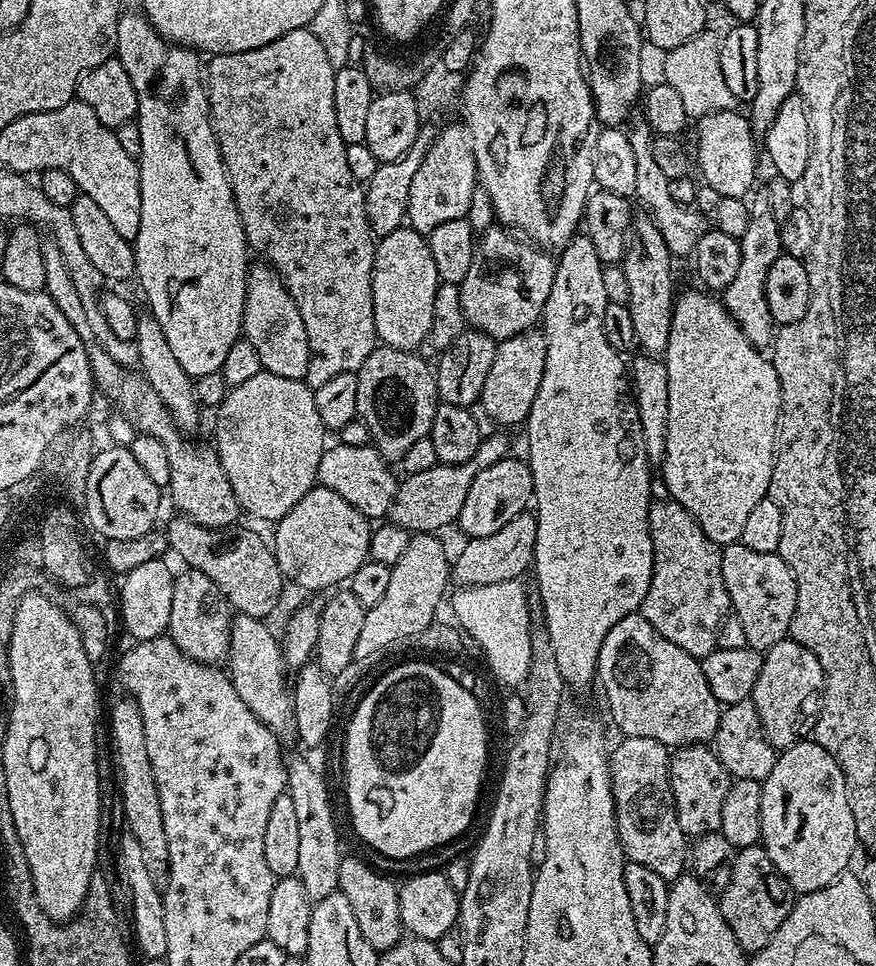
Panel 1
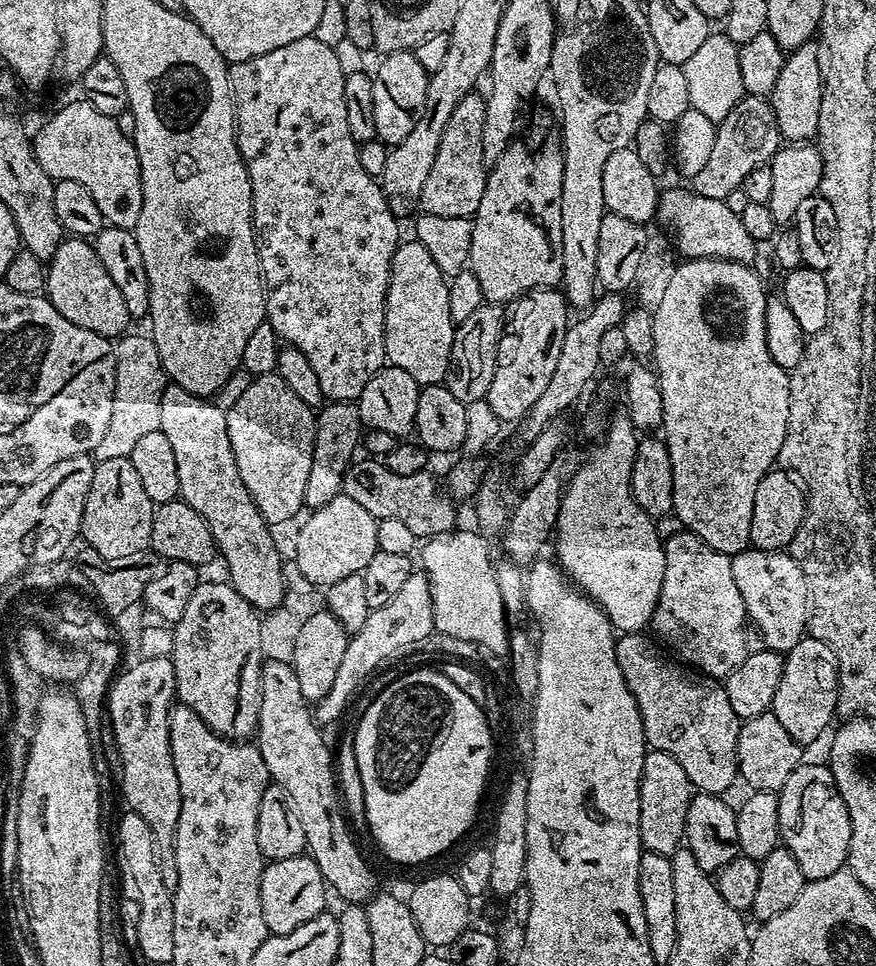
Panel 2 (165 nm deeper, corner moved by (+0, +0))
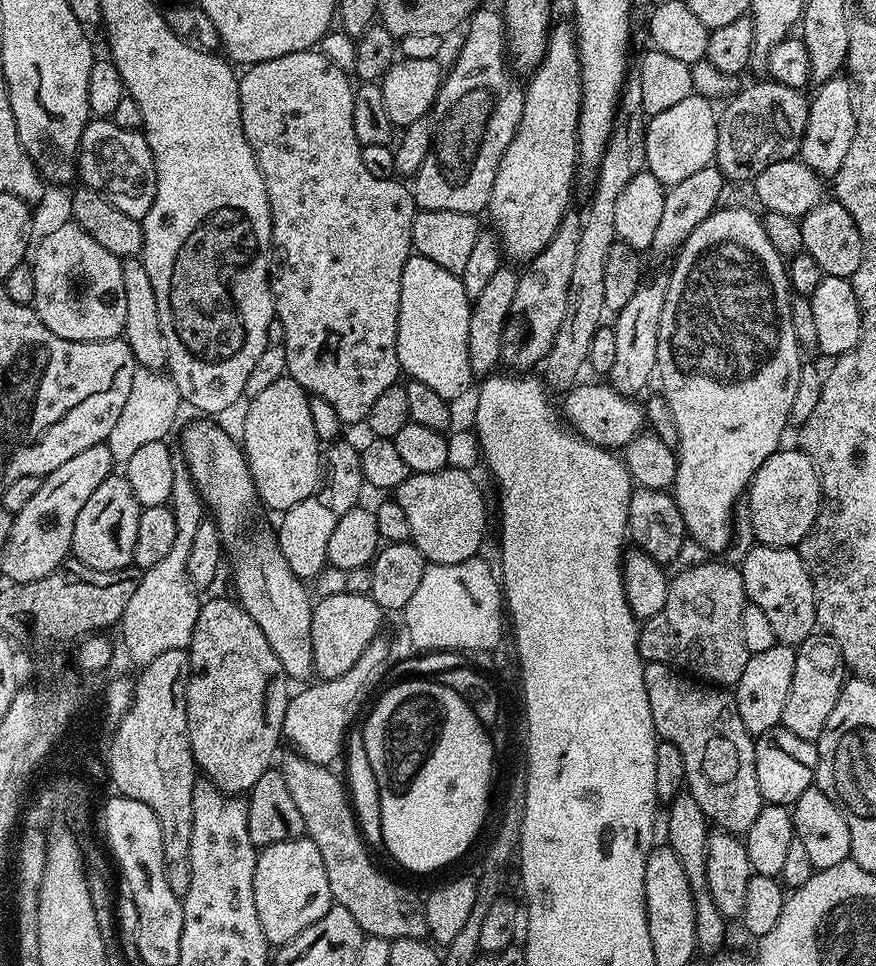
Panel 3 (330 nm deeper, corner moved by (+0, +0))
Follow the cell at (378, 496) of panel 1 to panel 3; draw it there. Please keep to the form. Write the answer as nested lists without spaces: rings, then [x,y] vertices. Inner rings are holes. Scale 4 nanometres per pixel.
[[[450,467],[434,474],[414,472],[394,490],[394,498],[410,522],[410,542],[422,550],[429,564],[466,562],[473,559],[484,544],[488,504],[472,475],[469,469]]]

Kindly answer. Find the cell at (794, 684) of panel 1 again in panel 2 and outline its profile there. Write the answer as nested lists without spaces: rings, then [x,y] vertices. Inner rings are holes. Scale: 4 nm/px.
[[[805,635],[803,640],[784,656],[782,682],[774,693],[774,702],[770,711],[782,722],[786,734],[794,738],[801,746],[812,744],[824,731],[829,731],[828,723],[837,715],[836,699],[840,689],[840,675],[836,669],[834,650],[826,642]]]

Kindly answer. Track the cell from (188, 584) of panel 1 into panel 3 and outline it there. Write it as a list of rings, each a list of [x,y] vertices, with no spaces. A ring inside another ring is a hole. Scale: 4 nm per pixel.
[[[232,598],[205,599],[201,603],[192,640],[186,651],[192,671],[188,676],[186,694],[188,737],[197,769],[220,791],[246,794],[252,789],[254,782],[258,782],[258,778],[262,778],[262,774],[273,767],[277,759],[276,747],[282,744],[284,715],[290,699],[290,681],[282,670],[282,662],[278,662],[274,650],[270,650],[266,634],[258,630],[258,622],[254,622],[254,618],[246,614],[244,607]]]

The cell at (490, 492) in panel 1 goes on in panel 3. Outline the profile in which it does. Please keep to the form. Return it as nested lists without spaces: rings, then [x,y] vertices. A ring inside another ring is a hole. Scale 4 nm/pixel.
[[[596,382],[600,384],[577,383],[568,389],[563,397],[562,416],[565,421],[574,429],[576,435],[581,436],[583,440],[589,440],[591,444],[597,444],[600,448],[609,450],[623,450],[629,442],[639,436],[646,424],[646,415],[643,407],[633,397],[623,396],[623,394],[612,387],[608,382]]]

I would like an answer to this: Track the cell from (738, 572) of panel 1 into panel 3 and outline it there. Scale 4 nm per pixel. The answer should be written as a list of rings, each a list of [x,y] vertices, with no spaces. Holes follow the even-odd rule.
[[[756,544],[739,561],[738,567],[744,583],[744,595],[768,619],[768,628],[773,632],[775,639],[782,644],[799,646],[807,636],[817,631],[816,623],[816,595],[810,574],[802,562],[796,548],[775,548],[765,544]]]

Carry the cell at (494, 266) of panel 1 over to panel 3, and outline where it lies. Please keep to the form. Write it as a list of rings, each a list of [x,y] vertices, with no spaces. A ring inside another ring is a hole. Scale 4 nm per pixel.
[[[571,23],[560,24],[549,31],[546,54],[542,62],[527,77],[524,88],[524,106],[520,129],[514,134],[498,174],[494,178],[494,190],[488,199],[487,215],[492,215],[495,231],[500,238],[503,255],[512,260],[527,262],[539,254],[554,238],[572,200],[572,183],[576,180],[578,157],[576,155],[576,131],[580,117],[580,55],[576,49],[576,29]]]

